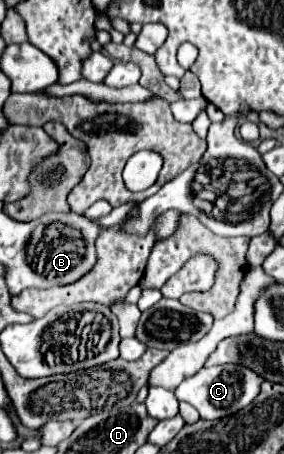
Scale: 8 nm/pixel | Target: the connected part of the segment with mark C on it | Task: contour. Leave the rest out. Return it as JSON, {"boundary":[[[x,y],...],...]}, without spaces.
{"boundary":[[[221,365],[215,369],[201,369],[197,375],[189,377],[189,381],[183,381],[175,389],[175,395],[179,401],[193,405],[199,411],[201,419],[221,419],[247,407],[259,393],[261,383],[263,377],[251,369],[245,369],[243,365]]]}

